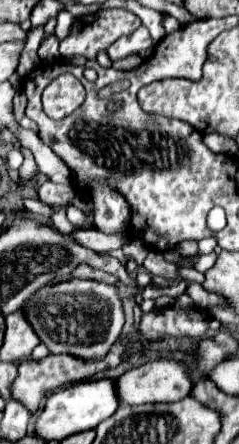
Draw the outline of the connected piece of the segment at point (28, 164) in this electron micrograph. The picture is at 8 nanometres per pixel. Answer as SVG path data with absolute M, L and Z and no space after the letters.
M22 148L22 154L24 154L24 164L22 164L22 168L18 170L18 172L20 172L20 180L34 180L34 176L38 174L38 166L36 166L36 162L34 162L34 156L32 156L32 152L26 150L26 148Z

